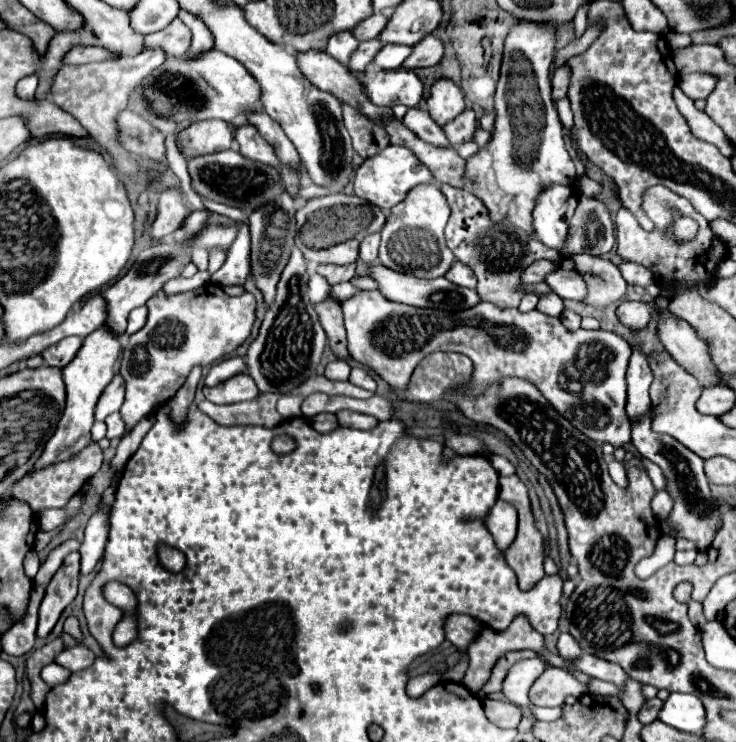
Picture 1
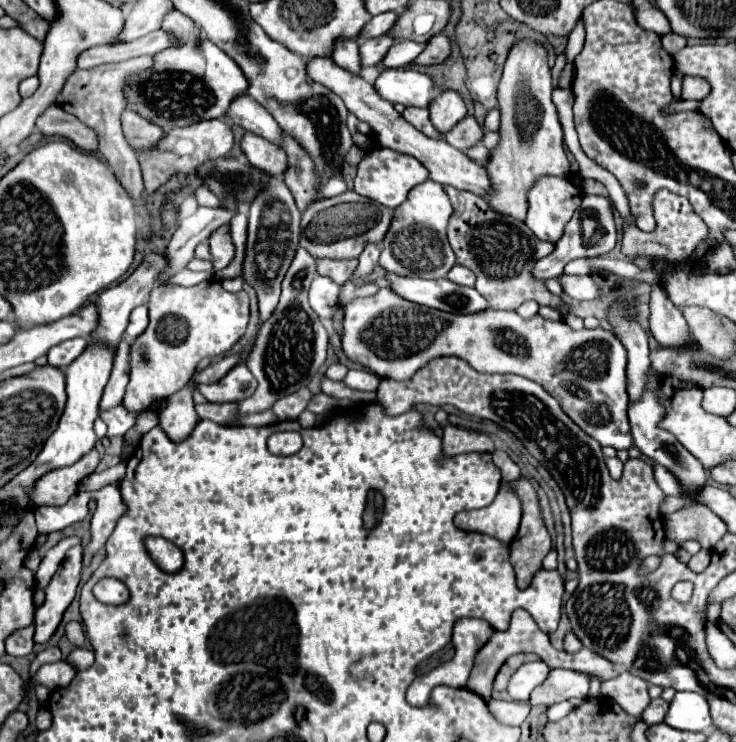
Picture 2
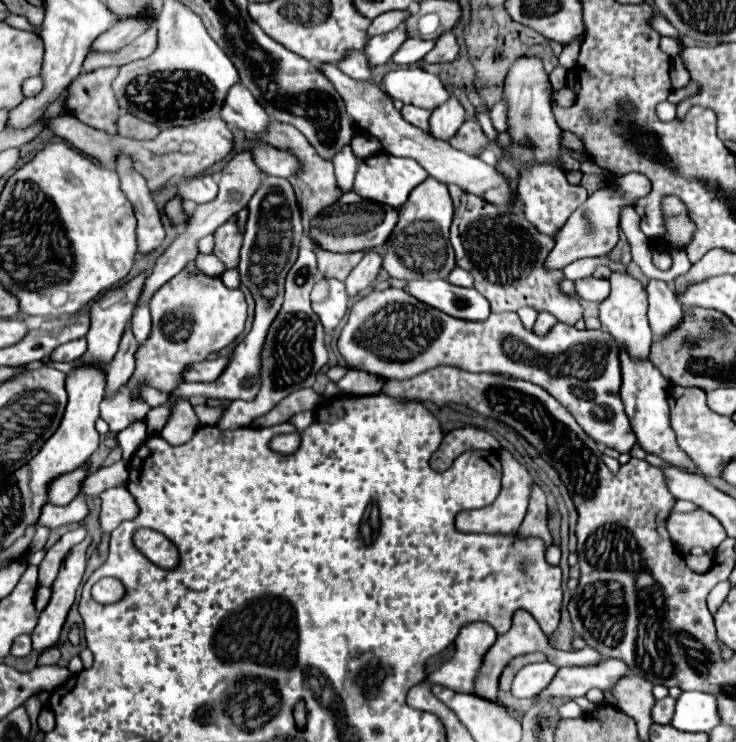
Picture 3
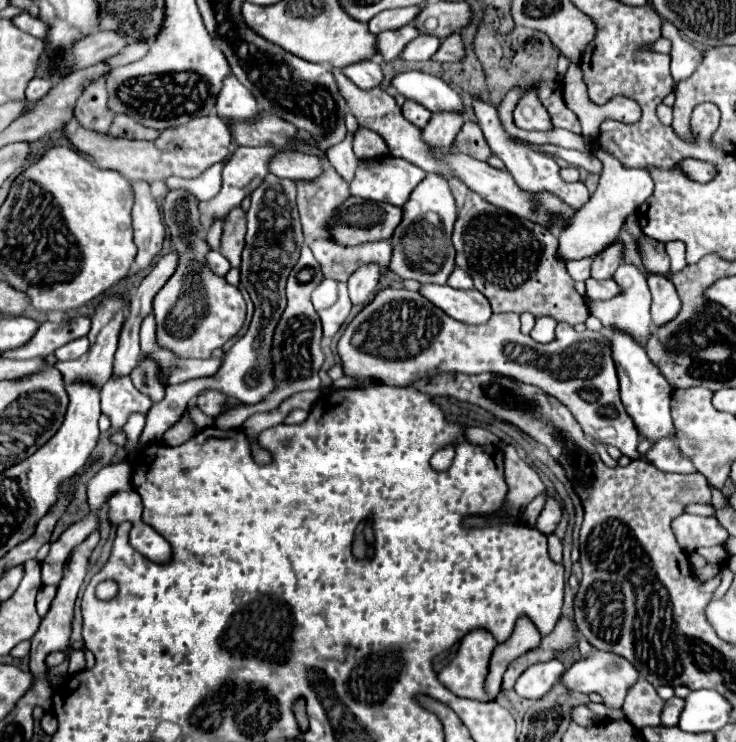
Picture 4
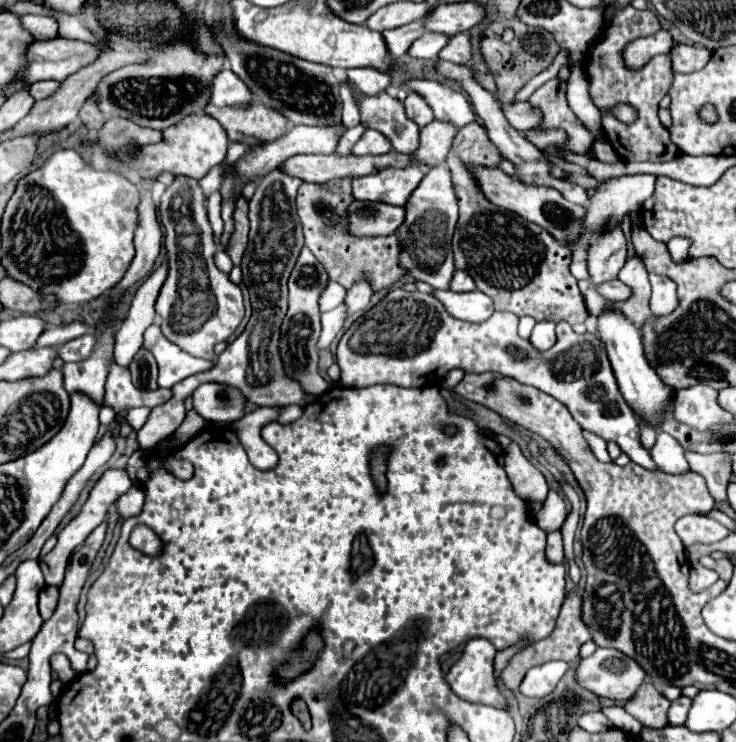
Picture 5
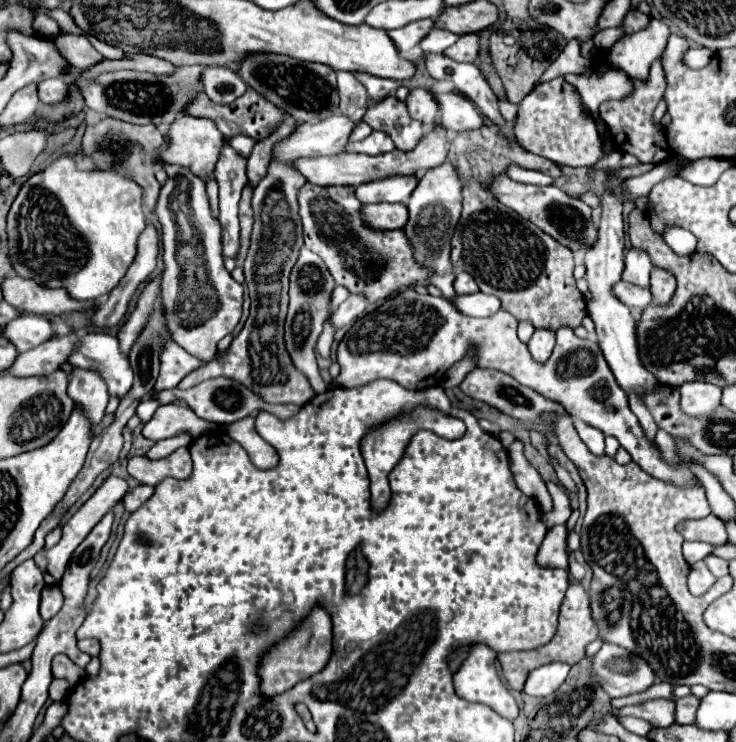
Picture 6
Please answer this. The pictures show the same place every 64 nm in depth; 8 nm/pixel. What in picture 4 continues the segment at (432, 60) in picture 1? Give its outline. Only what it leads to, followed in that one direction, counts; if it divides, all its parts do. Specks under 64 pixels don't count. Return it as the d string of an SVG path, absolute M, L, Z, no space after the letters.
M456 32L452 36L444 38L440 48L432 56L432 60L436 60L436 62L460 62L462 58L464 58L464 44L462 44L460 34L456 34Z

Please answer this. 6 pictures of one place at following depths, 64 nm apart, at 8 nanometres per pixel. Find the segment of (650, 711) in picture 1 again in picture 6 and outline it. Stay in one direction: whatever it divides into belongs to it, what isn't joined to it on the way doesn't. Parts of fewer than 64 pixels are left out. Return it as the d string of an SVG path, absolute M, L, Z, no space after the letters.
M696 696L678 698L676 700L676 712L674 712L676 724L692 724L694 722L694 712L698 708L698 702L700 700Z

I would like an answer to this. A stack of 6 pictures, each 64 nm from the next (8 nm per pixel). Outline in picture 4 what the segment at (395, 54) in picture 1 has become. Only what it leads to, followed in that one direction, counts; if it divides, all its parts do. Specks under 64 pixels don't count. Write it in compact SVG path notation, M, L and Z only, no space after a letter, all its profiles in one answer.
M416 36L416 40L412 40L412 44L408 44L408 48L404 48L404 52L400 54L402 60L430 60L430 56L438 50L440 46L440 38L436 36Z

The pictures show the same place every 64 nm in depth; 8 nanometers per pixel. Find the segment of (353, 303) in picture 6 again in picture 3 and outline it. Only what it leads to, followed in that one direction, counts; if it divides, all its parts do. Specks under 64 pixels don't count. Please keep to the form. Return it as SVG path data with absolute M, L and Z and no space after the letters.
M366 252L364 258L360 260L360 264L350 272L350 276L346 278L346 290L352 298L358 298L366 292L370 292L370 288L374 286L374 278L378 276L378 270L382 266L382 258L378 252Z

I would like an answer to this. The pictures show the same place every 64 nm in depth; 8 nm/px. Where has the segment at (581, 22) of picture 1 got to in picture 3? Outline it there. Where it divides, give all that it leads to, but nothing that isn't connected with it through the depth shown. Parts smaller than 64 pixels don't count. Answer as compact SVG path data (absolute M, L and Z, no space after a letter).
M577 38L563 48L560 56L558 57L558 62L565 69L570 70L576 66L581 43L582 39Z

